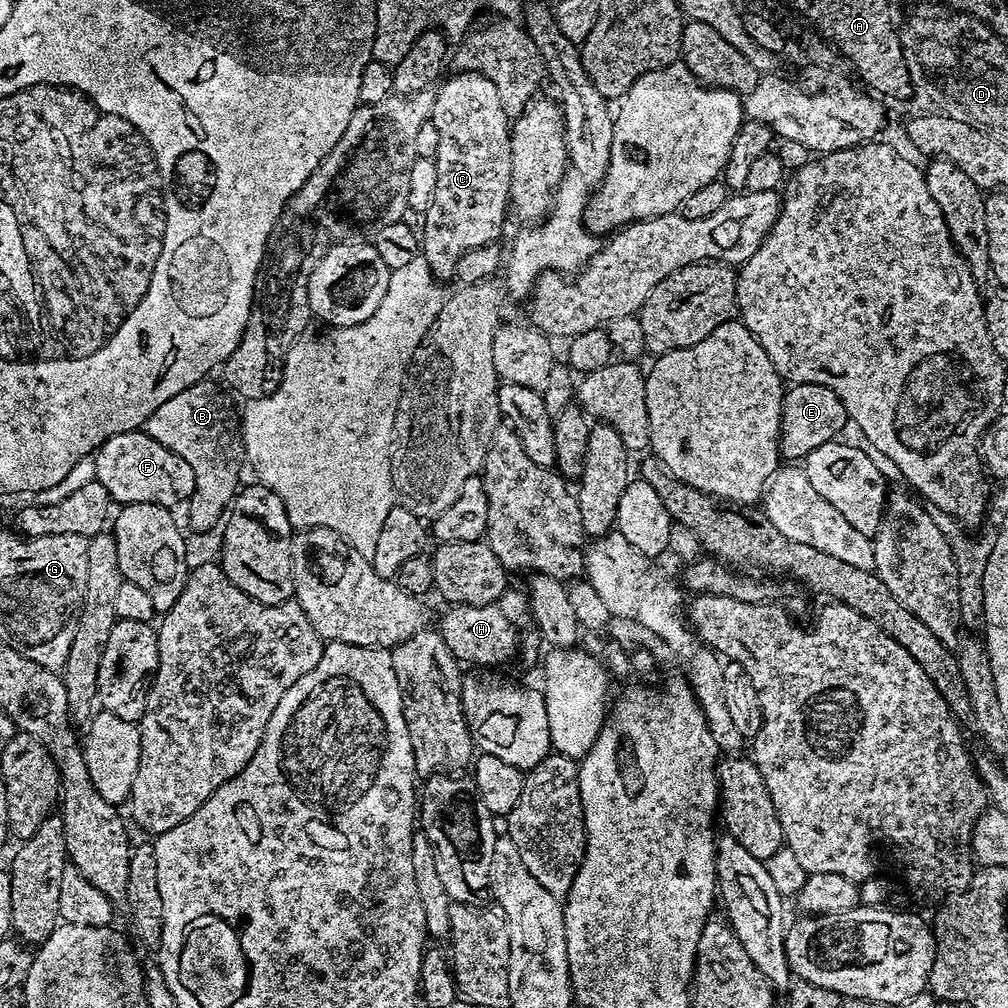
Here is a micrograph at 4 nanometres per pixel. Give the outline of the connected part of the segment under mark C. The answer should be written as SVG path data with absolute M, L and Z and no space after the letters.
M460 70L455 74L457 76L449 75L435 89L436 101L431 120L440 139L434 157L438 182L434 186L431 204L422 212L422 256L428 261L433 275L438 278L448 275L451 277L464 252L478 246L496 244L500 231L504 228L504 215L509 215L510 212L508 195L512 169L512 130L510 116L508 120L508 112L504 109L505 93L495 81L482 72Z

